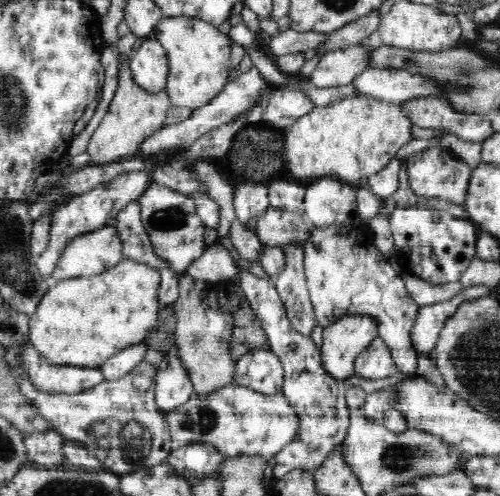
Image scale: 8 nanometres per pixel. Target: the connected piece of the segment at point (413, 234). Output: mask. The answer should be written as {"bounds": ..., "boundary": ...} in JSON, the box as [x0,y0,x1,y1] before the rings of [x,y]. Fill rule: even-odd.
{"bounds":[389,204,476,284],"boundary":[[[422,204],[396,206],[389,224],[396,249],[394,264],[430,284],[448,284],[460,280],[470,262],[476,258],[476,224],[471,220],[453,217],[442,208]]]}

